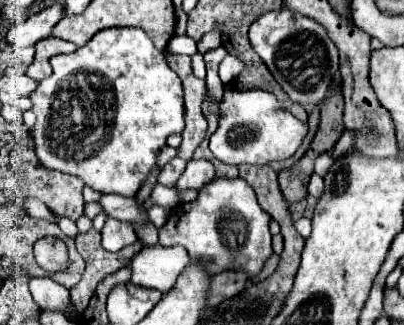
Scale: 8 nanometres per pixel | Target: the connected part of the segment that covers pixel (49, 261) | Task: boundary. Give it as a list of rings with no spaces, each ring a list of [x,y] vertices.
[[[44,237],[34,245],[34,257],[38,265],[46,271],[54,271],[54,243],[62,243],[54,237]]]

